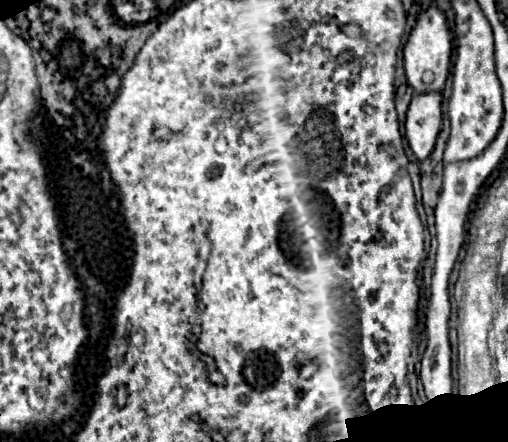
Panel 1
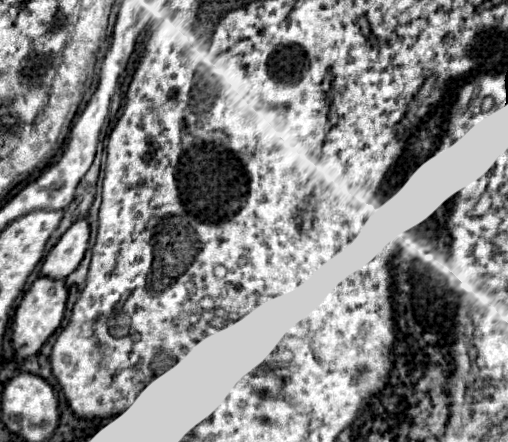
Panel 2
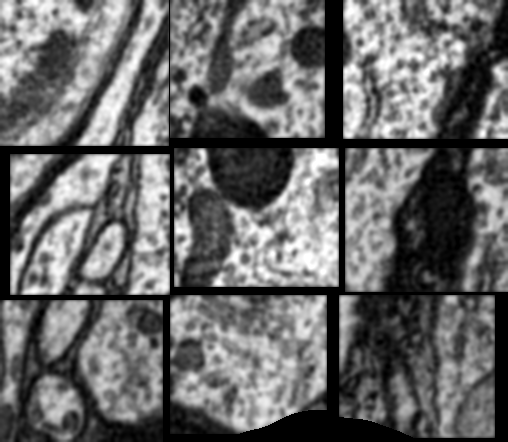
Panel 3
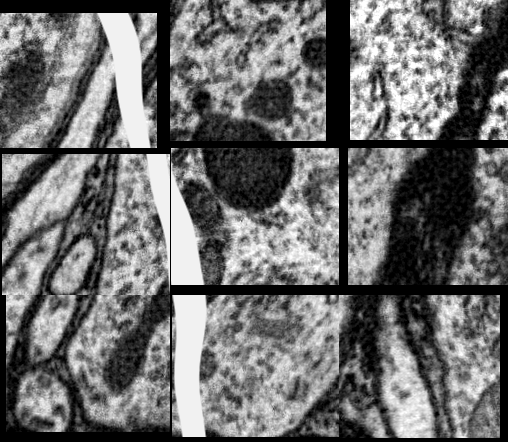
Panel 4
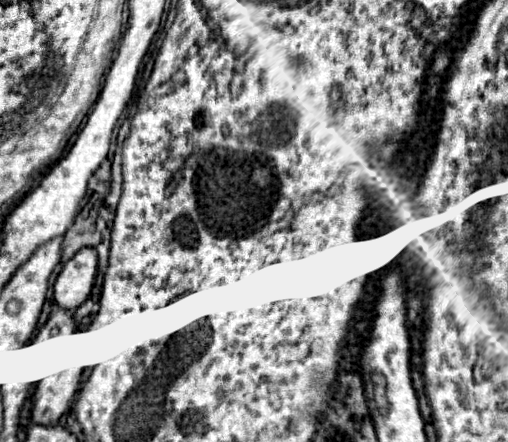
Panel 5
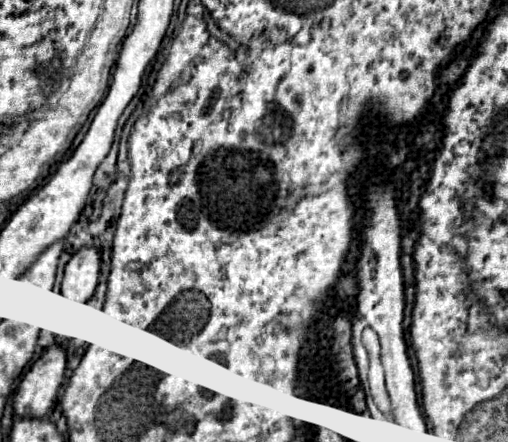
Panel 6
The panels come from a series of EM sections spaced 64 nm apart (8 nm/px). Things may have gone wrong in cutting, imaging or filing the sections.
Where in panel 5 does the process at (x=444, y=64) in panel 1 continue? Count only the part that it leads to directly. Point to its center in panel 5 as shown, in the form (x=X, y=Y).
(x=57, y=387)

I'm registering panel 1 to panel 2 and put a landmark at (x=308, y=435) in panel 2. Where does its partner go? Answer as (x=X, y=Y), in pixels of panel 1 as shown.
(x=172, y=47)

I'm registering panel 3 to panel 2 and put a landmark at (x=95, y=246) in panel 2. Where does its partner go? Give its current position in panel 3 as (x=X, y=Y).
(x=136, y=240)

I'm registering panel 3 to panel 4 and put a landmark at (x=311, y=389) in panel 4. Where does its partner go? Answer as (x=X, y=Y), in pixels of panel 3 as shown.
(x=306, y=378)

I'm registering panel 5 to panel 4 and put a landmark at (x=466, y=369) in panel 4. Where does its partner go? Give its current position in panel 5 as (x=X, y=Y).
(x=465, y=437)

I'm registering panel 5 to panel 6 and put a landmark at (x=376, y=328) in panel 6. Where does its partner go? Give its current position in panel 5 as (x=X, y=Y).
(x=382, y=362)

